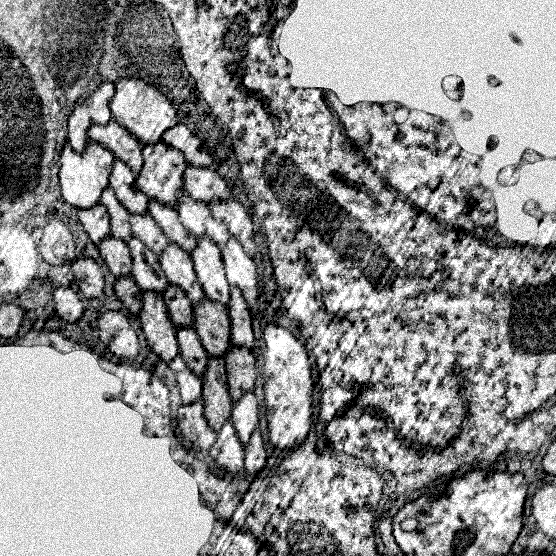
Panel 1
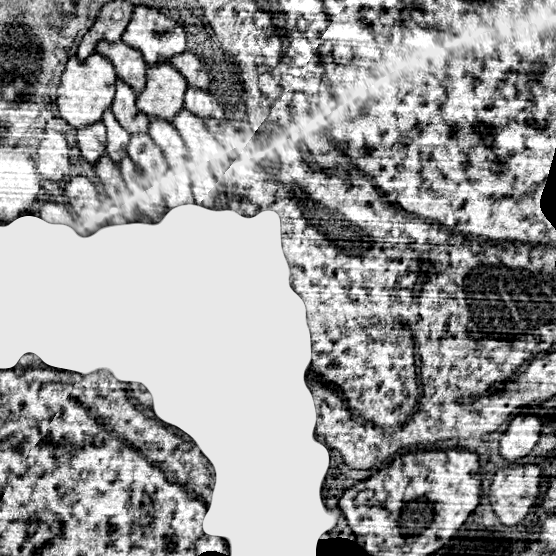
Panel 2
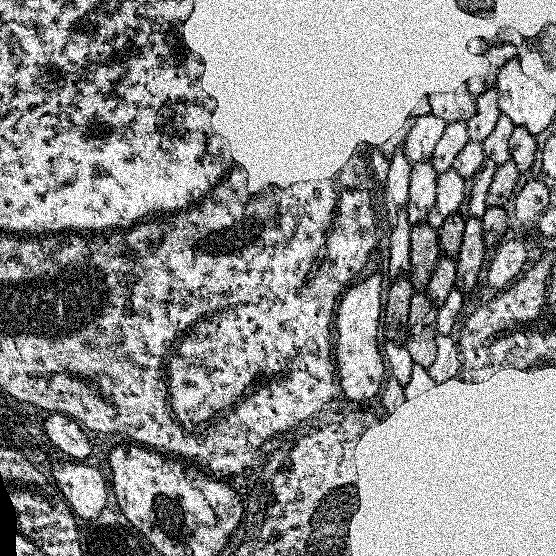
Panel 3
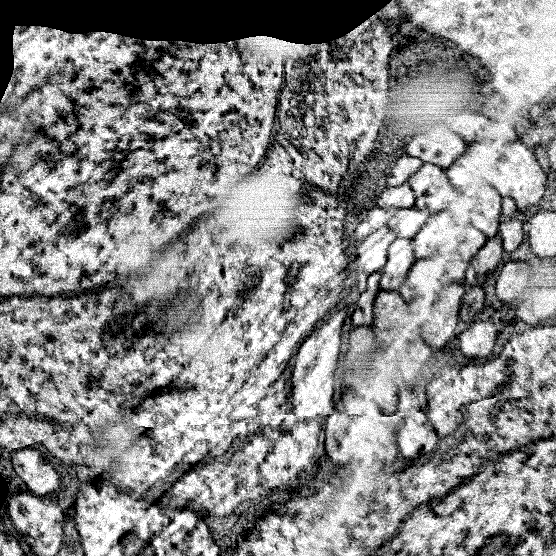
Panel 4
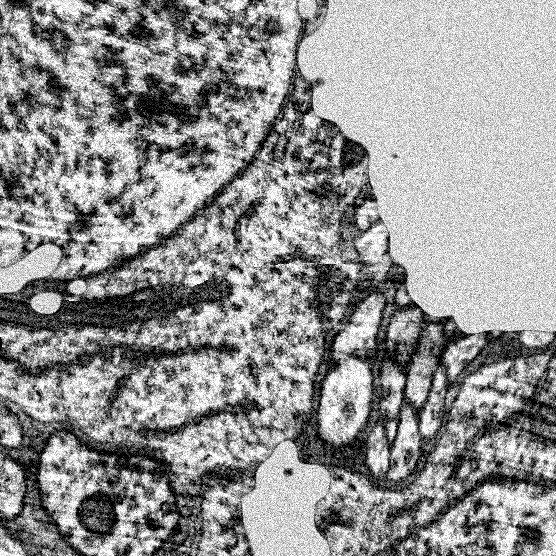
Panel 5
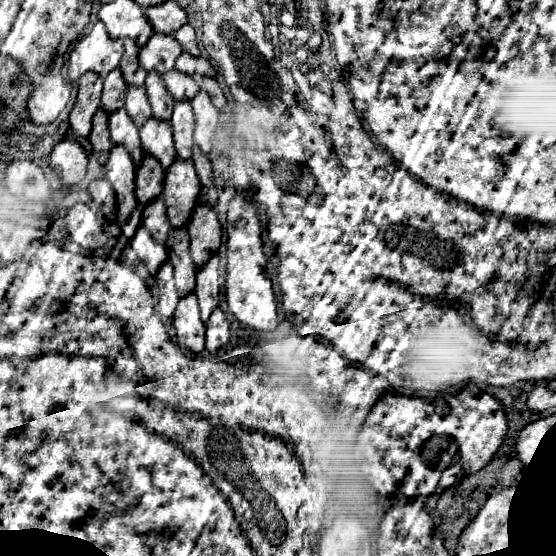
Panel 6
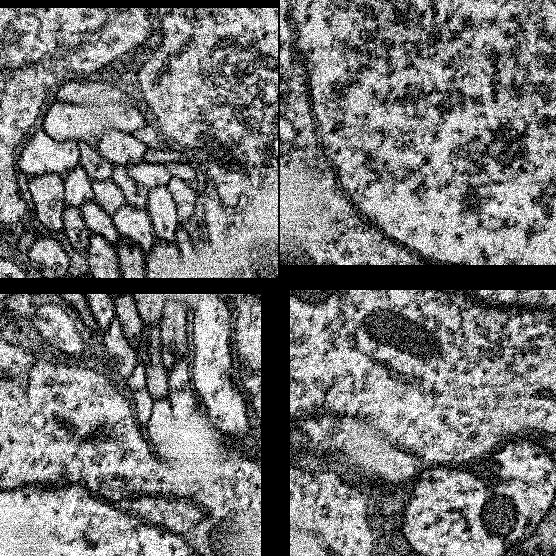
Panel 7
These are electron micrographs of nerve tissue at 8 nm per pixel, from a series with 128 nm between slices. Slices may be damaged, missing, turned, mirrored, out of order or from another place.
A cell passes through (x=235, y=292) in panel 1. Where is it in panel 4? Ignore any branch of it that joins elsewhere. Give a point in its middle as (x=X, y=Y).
(x=363, y=315)

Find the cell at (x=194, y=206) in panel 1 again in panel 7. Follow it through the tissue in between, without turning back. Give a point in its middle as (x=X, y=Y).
(x=151, y=175)

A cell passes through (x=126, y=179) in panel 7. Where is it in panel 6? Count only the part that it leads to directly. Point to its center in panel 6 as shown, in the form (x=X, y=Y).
(x=162, y=103)

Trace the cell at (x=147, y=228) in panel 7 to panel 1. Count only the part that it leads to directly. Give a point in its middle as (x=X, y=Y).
(x=178, y=269)

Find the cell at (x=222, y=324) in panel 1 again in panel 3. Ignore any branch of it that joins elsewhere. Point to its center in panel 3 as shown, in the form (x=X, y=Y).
(x=425, y=247)

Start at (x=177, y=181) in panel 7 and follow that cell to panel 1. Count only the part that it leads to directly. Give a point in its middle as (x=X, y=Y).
(x=240, y=270)

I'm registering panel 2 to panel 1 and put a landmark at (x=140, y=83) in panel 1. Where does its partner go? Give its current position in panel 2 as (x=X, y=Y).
(x=151, y=15)

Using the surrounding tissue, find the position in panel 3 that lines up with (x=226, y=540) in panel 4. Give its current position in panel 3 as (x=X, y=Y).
(x=246, y=483)

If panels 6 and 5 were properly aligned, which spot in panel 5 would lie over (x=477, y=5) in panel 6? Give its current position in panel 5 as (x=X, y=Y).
(x=130, y=49)

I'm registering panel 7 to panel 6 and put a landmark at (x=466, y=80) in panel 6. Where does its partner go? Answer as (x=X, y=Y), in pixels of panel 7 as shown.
(x=435, y=133)

